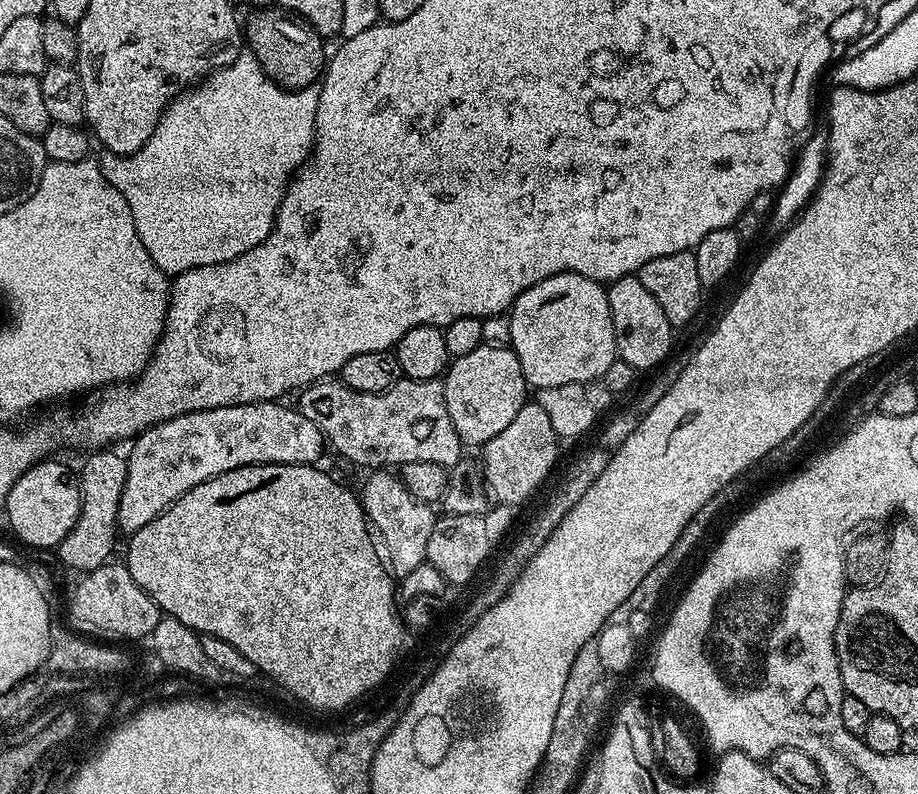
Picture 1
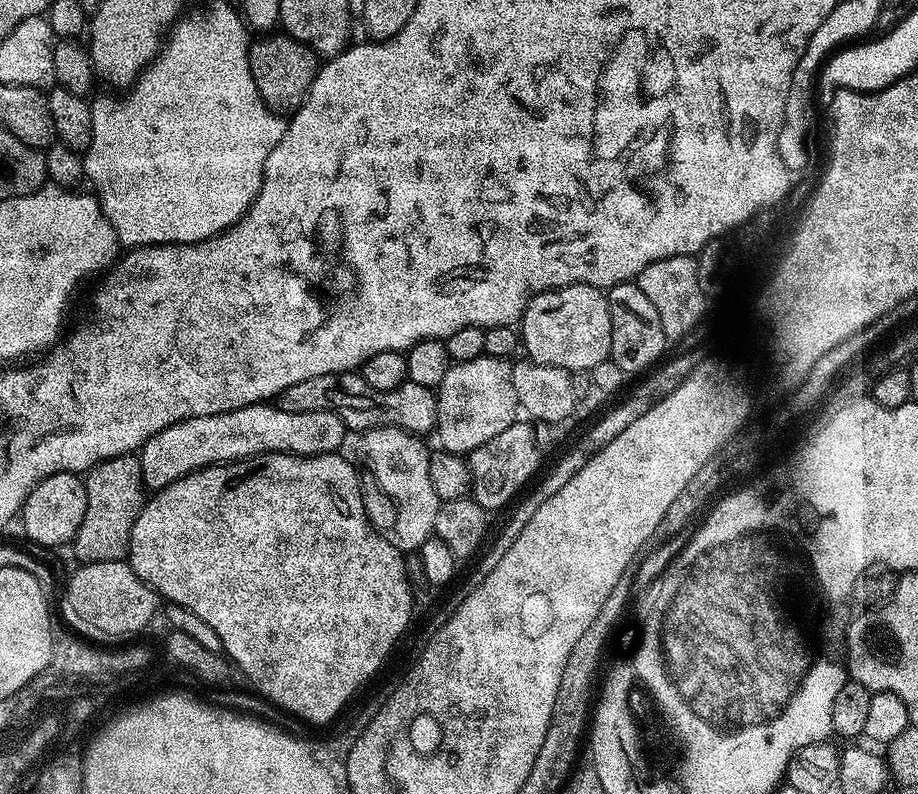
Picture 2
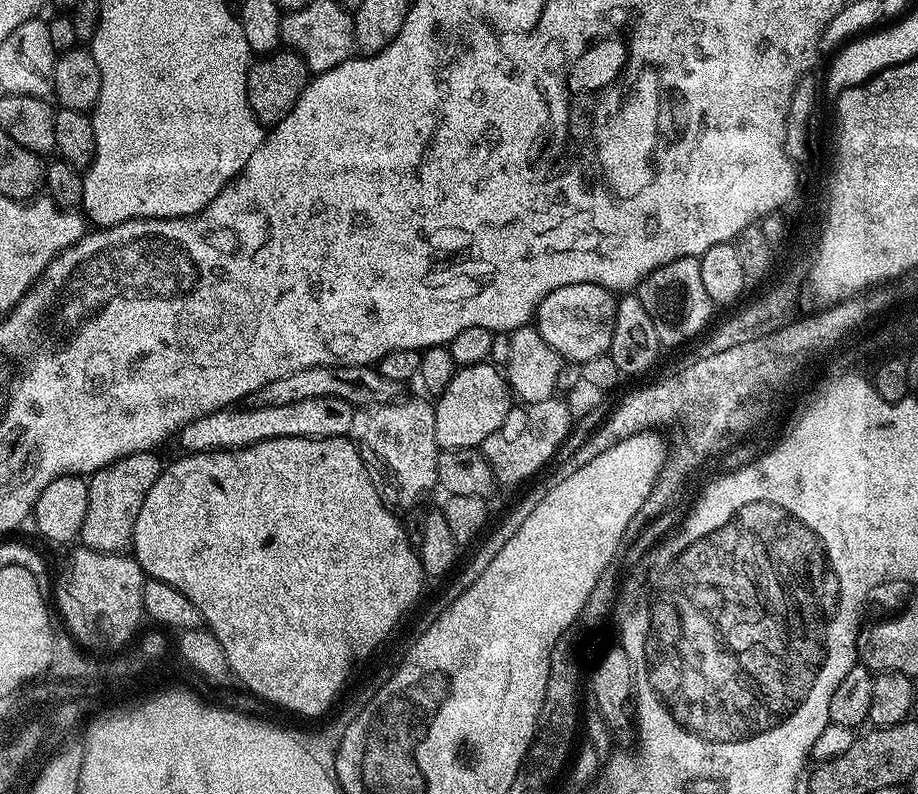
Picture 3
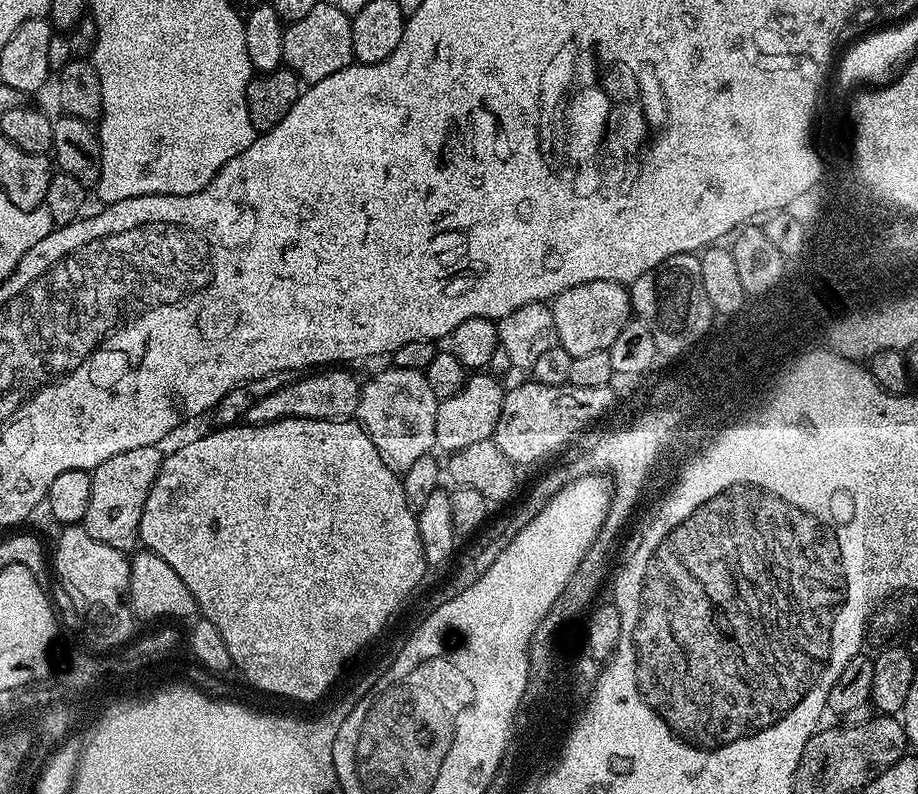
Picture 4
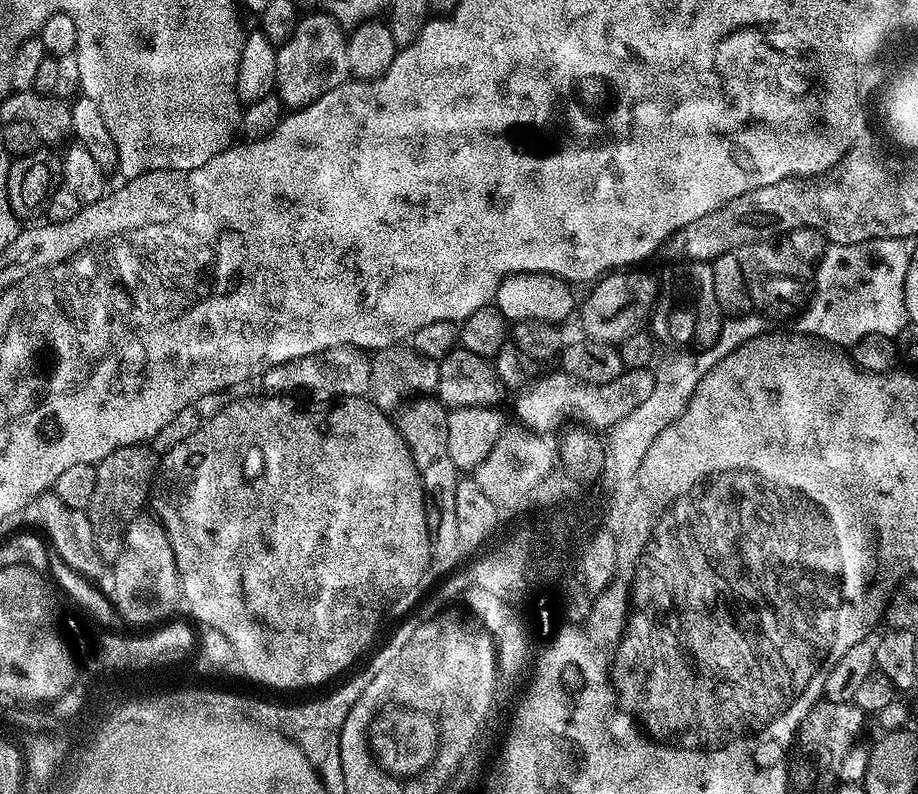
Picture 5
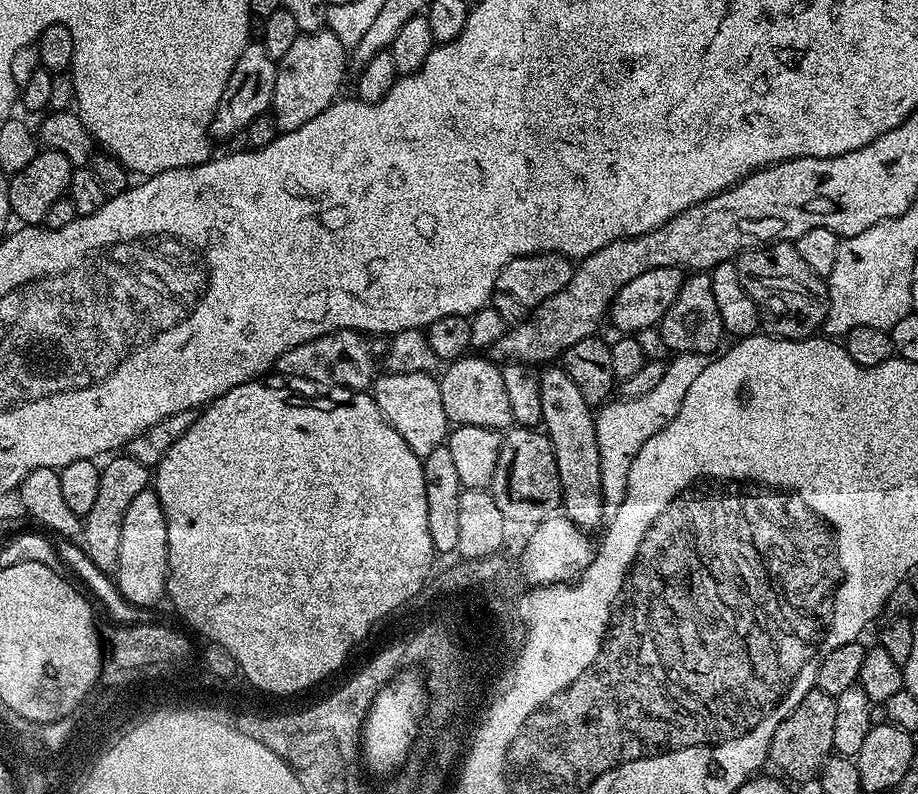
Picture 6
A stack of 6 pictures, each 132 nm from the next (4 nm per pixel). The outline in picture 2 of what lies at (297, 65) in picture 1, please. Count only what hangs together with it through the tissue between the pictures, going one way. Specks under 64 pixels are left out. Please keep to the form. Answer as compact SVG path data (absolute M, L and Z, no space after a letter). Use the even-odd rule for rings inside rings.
M276 30L271 34L257 35L249 43L248 57L250 74L254 78L254 86L258 86L258 94L264 105L277 114L296 113L303 106L310 86L320 70L321 61L313 48L298 42L283 30Z

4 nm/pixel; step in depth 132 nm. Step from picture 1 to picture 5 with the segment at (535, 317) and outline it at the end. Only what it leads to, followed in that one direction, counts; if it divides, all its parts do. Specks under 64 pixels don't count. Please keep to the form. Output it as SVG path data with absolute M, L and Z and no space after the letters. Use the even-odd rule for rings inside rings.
M613 270L600 277L587 289L588 297L578 304L580 328L589 341L598 344L619 345L630 334L641 331L652 315L656 303L657 281L644 270Z

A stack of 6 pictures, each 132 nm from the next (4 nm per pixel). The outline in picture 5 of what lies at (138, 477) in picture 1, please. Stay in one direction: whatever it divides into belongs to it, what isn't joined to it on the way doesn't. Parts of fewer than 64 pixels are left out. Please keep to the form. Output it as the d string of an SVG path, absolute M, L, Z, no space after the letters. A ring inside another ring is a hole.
M334 346L330 350L306 354L306 358L294 358L290 362L270 366L270 370L260 375L258 384L264 387L263 391L269 396L291 396L293 398L301 396L315 398L320 402L332 402L337 398L367 397L370 372L371 359L361 349Z

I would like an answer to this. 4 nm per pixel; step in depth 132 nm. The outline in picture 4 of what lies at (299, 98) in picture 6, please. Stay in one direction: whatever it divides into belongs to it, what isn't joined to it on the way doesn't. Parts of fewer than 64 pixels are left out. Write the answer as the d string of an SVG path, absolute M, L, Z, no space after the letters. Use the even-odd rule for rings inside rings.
M318 2L306 18L291 21L284 29L284 64L291 68L301 81L316 84L330 74L353 63L352 22L348 15L326 2Z

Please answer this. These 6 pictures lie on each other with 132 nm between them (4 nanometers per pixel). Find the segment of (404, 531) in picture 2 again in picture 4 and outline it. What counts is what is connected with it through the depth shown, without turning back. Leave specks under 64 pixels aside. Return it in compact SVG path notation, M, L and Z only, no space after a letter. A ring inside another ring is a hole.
M395 366L378 373L361 387L359 406L356 411L357 421L374 442L380 455L391 464L393 469L407 470L414 462L425 459L436 445L437 406L439 400L430 387L423 372L402 370Z

